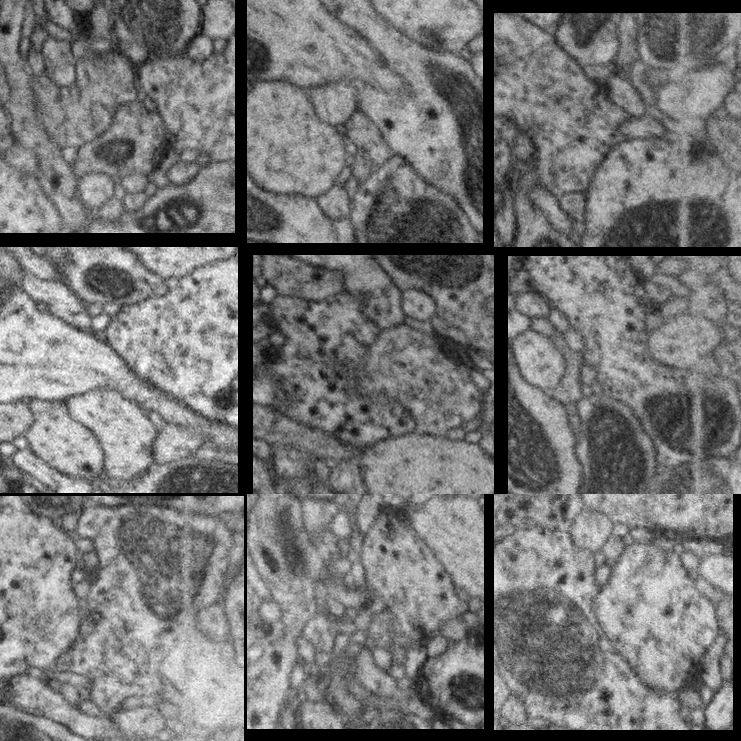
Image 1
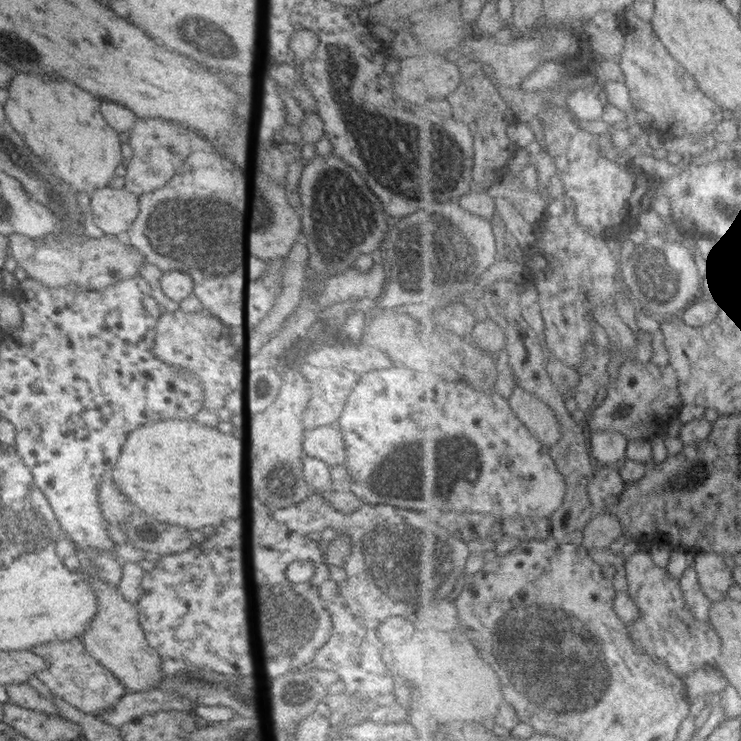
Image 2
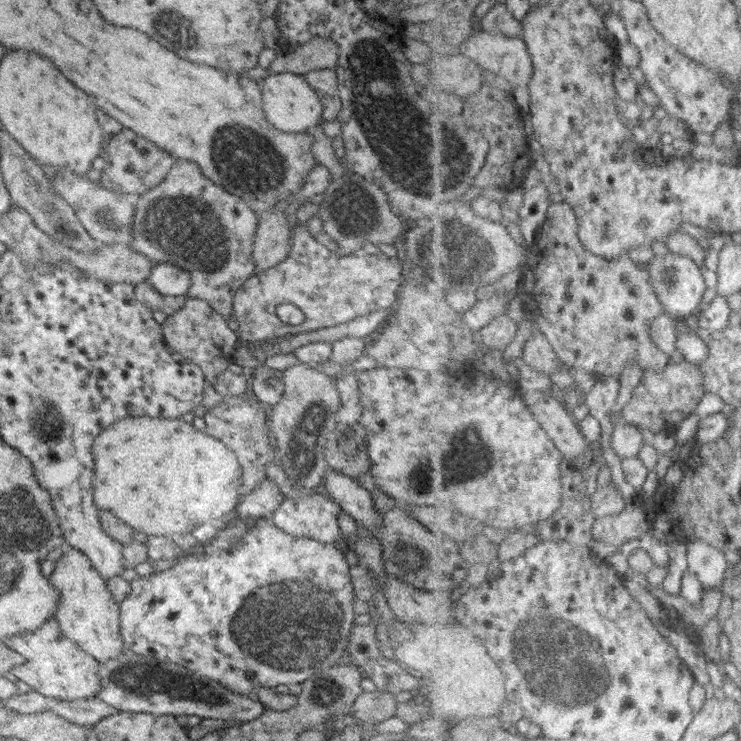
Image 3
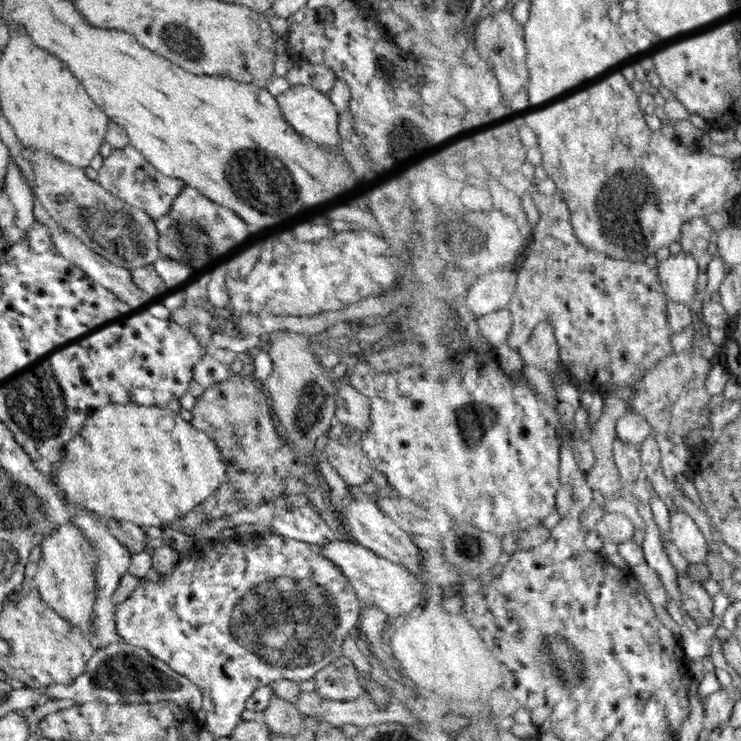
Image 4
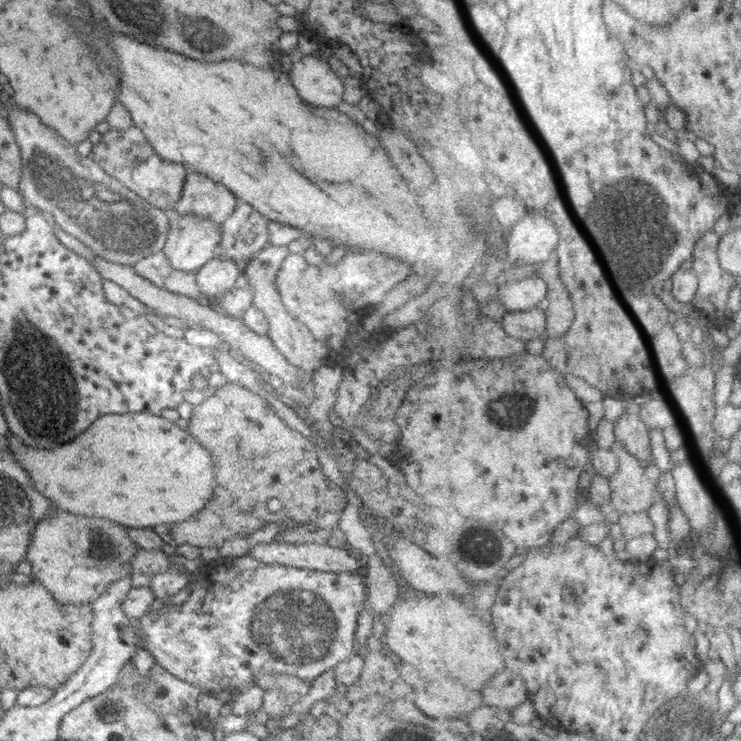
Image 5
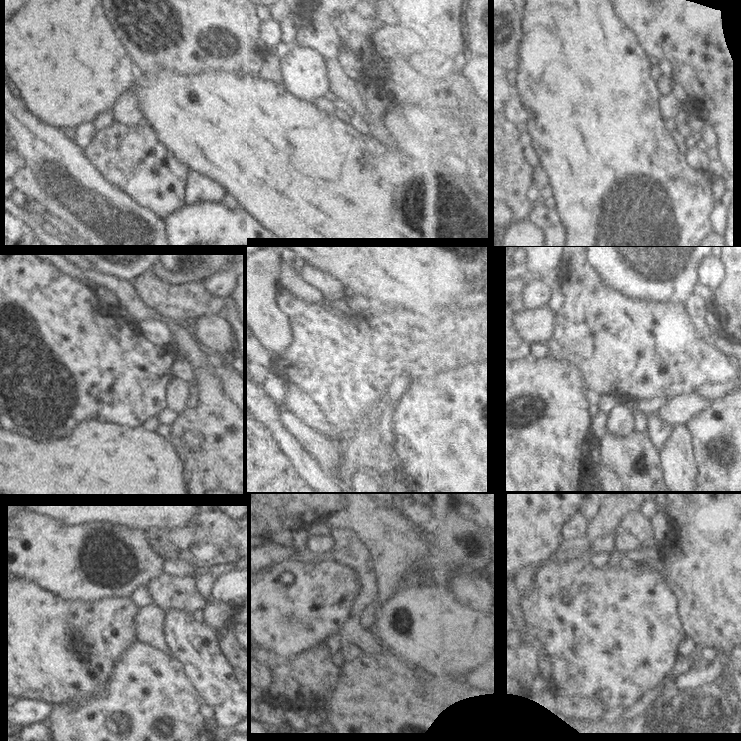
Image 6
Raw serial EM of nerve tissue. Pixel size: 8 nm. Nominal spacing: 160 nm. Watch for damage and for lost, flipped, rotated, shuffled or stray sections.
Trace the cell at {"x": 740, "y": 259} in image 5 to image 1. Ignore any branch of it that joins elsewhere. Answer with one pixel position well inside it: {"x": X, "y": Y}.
{"x": 222, "y": 21}

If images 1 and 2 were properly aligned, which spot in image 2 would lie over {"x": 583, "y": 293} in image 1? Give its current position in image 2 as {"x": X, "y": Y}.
{"x": 301, "y": 39}

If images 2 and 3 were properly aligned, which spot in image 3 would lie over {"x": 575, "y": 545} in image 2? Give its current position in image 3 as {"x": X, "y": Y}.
{"x": 580, "y": 545}

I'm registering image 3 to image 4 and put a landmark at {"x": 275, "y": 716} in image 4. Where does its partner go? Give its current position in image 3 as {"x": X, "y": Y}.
{"x": 277, "y": 721}

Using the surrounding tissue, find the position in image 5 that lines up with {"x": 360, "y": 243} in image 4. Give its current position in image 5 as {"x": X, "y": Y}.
{"x": 381, "y": 255}

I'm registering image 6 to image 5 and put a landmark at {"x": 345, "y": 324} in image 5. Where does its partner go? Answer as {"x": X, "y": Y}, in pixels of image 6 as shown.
{"x": 328, "y": 326}

